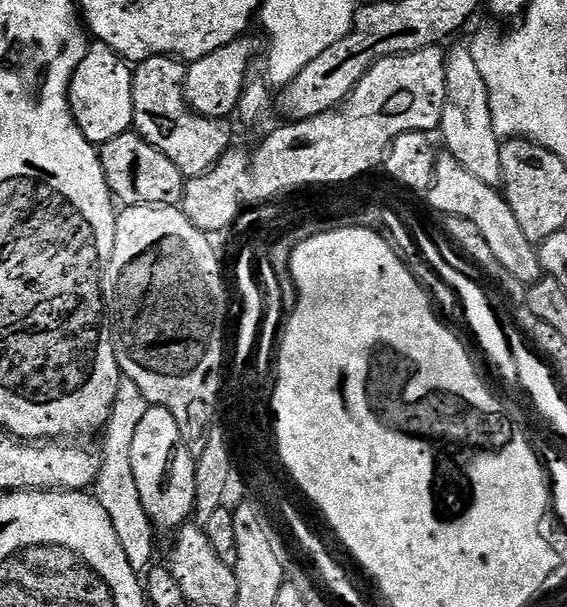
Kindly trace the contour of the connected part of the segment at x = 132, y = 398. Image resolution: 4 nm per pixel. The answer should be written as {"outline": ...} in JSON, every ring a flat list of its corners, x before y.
{"outline":[[126,378,120,379,117,386,117,398,113,398,111,413,101,432,103,452,101,451,98,477,93,485,94,498,105,509,105,514,109,514,109,522,113,522,113,530,117,530,117,539,121,542,121,550,125,550,125,558,129,558,129,566,133,566,133,570,140,574,150,572,153,567,151,559,155,556,155,535,157,532,150,518,145,514,145,506,141,506,141,494,137,490,137,481,133,478,133,457,129,453,133,451,133,430,137,430,141,418,145,418,148,407,145,394,141,394,137,382]]}

